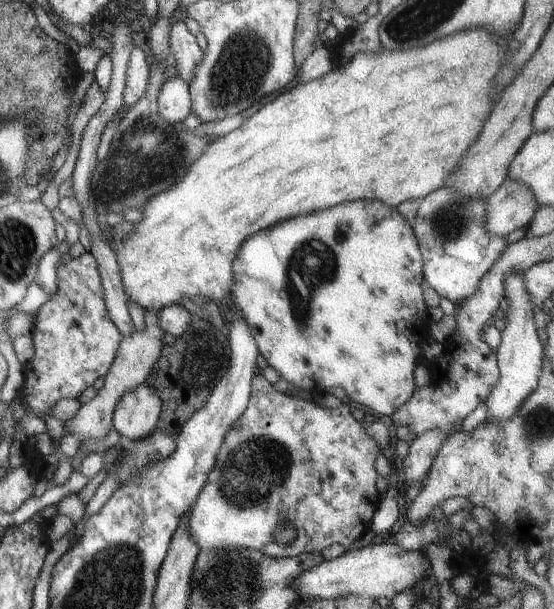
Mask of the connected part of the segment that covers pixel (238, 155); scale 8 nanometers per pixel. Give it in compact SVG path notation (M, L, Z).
M485 27L465 29L459 34L439 38L423 48L413 50L385 50L376 53L357 53L345 64L336 63L333 70L319 78L306 83L293 84L283 90L282 94L261 107L249 117L249 120L225 134L214 139L213 144L200 154L198 159L186 170L187 174L167 190L156 194L144 206L143 220L135 224L134 231L122 240L121 249L116 252L117 262L122 276L125 294L129 301L136 302L145 311L153 309L159 312L161 308L173 303L181 303L185 296L193 300L196 296L205 296L211 301L221 300L231 293L233 284L233 259L246 238L259 229L263 230L275 222L284 221L297 215L312 213L319 209L335 206L339 203L356 200L378 200L390 207L399 206L403 201L424 199L428 194L445 185L446 178L455 170L465 151L477 140L484 127L484 122L493 110L499 96L494 95L494 78L499 74L499 68L506 60L508 41L514 35L511 29L504 37L494 37Z

